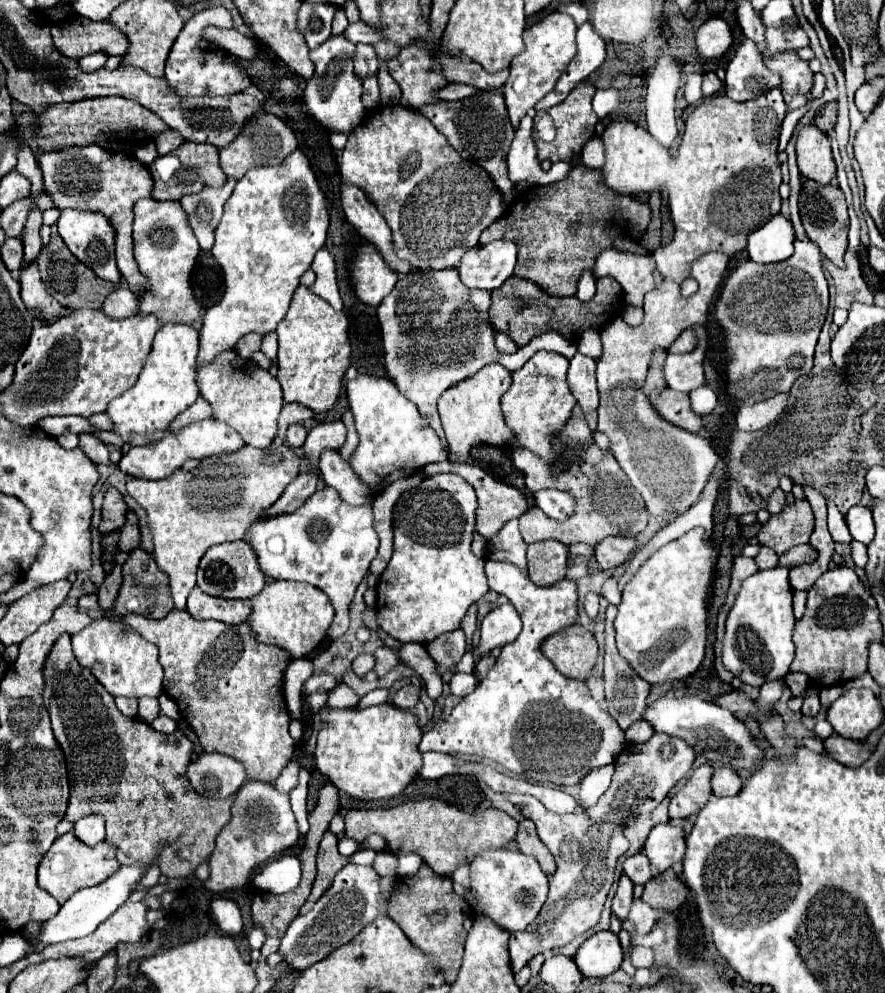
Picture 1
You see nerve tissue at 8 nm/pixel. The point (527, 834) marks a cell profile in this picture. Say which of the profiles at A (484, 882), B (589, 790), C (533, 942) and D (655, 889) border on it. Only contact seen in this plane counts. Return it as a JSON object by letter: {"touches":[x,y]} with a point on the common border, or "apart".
{"A":{"touches":[536,860]},"B":"apart","C":{"touches":[538,835]},"D":"apart"}

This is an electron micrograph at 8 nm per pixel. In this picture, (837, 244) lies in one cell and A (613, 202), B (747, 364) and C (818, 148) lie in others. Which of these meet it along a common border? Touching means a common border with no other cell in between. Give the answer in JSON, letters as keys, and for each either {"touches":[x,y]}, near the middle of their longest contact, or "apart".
{"A":"apart","B":{"touches":[817,247]},"C":{"touches":[817,182]}}

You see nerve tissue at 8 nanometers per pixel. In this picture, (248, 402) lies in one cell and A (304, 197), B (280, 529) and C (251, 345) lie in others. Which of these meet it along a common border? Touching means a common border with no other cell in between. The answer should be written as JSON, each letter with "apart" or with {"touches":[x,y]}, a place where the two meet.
{"A":{"touches":[216,358]},"B":"apart","C":{"touches":[239,355]}}

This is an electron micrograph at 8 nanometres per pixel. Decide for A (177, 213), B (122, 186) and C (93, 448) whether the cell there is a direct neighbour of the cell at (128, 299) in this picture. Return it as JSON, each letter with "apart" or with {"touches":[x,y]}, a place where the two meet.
{"A":{"touches":[138,304]},"B":{"touches":[130,289]},"C":"apart"}

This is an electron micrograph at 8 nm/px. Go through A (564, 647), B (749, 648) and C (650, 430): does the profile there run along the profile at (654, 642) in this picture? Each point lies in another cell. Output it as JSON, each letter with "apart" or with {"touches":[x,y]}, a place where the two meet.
{"A":"apart","B":"apart","C":{"touches":[662,547]}}

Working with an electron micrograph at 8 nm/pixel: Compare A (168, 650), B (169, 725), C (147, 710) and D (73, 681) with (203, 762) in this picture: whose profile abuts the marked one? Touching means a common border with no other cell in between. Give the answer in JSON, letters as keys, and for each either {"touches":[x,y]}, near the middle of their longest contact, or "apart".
{"A":{"touches":[231,757]},"B":"apart","C":"apart","D":{"touches":[200,793]}}

